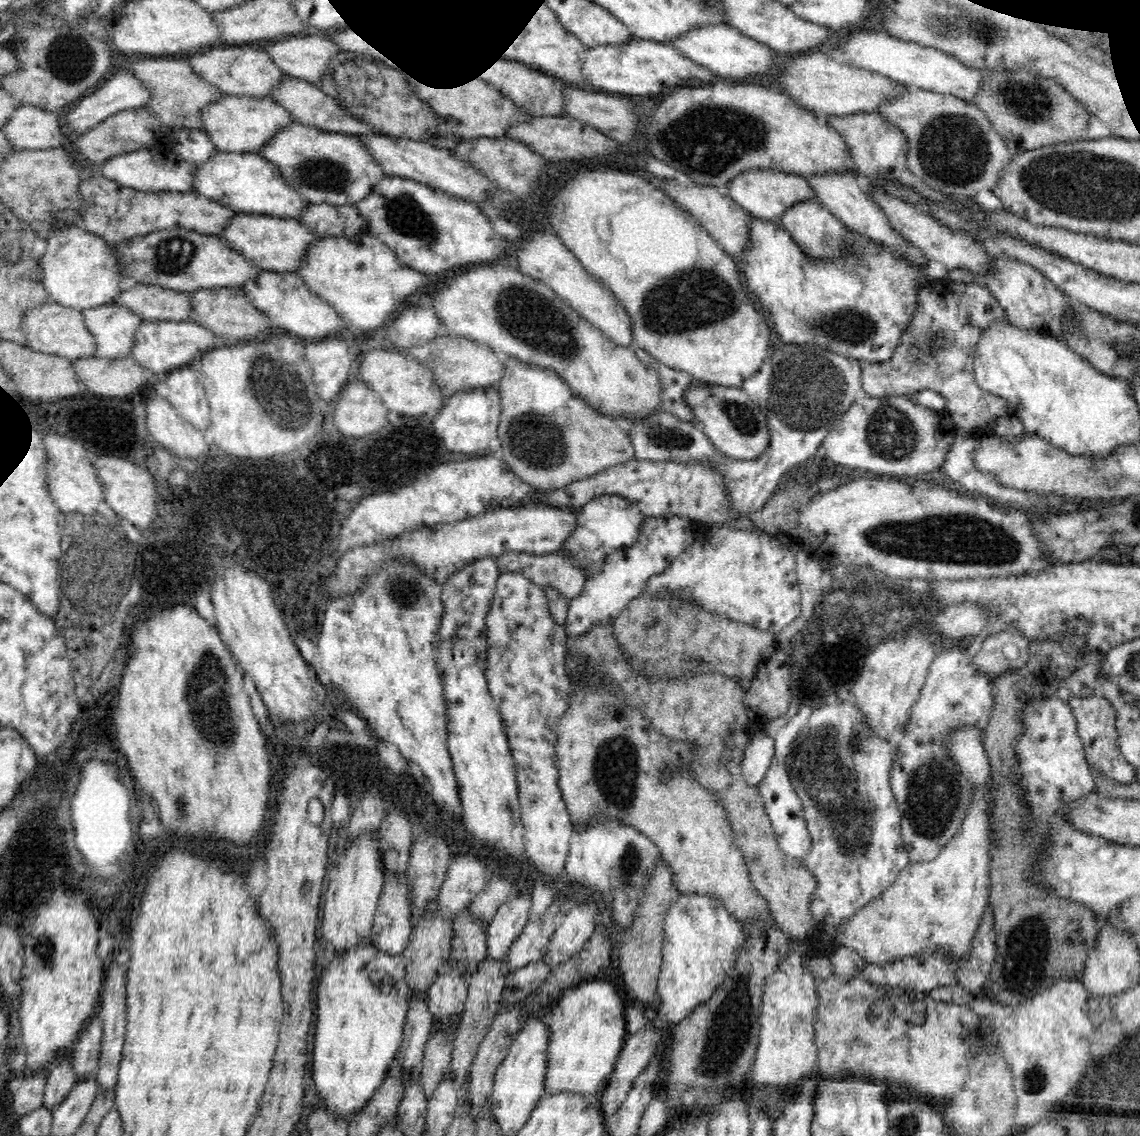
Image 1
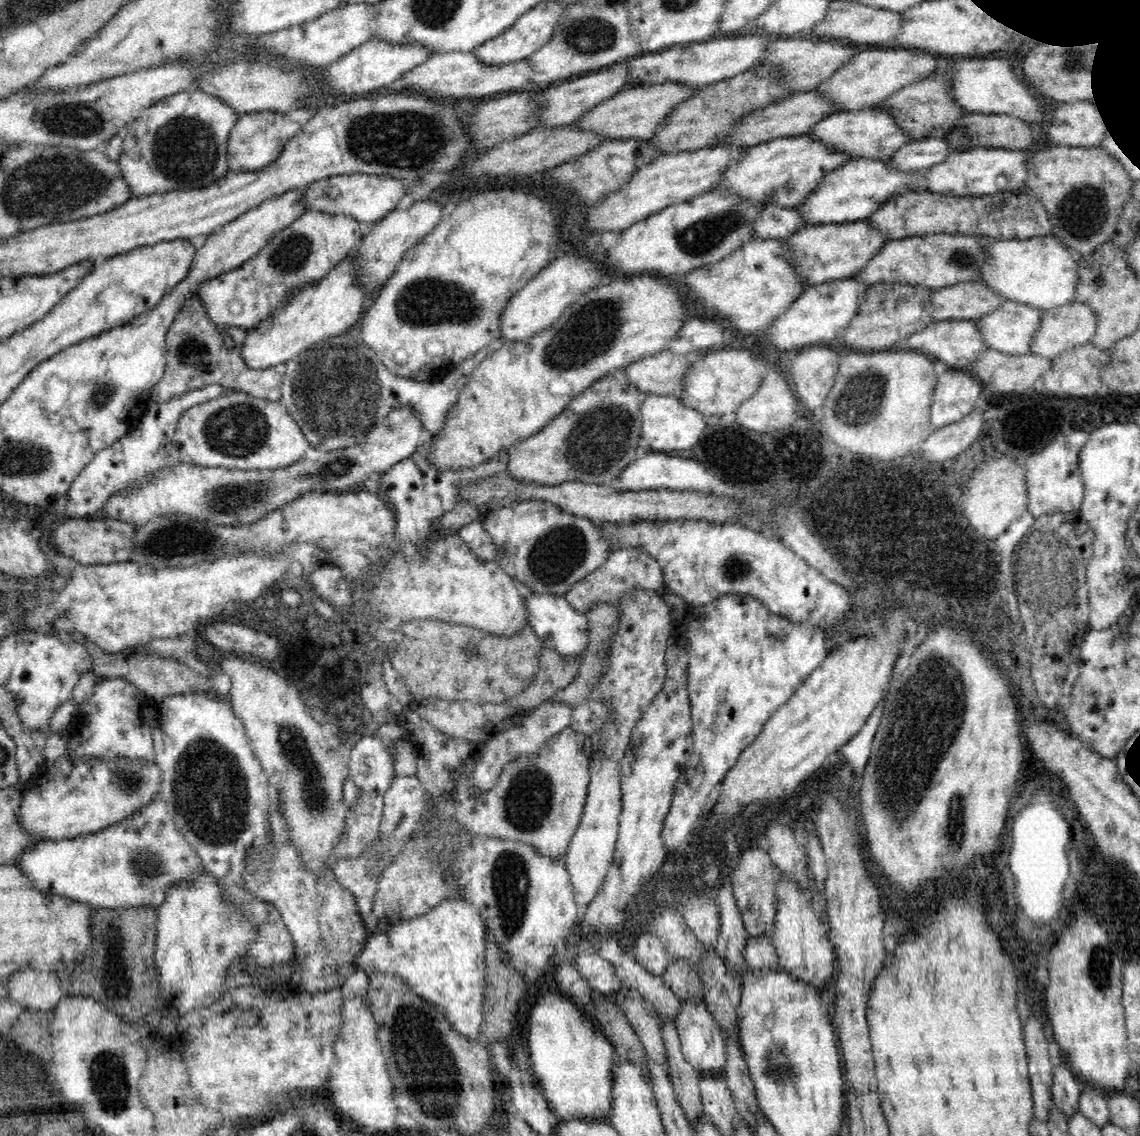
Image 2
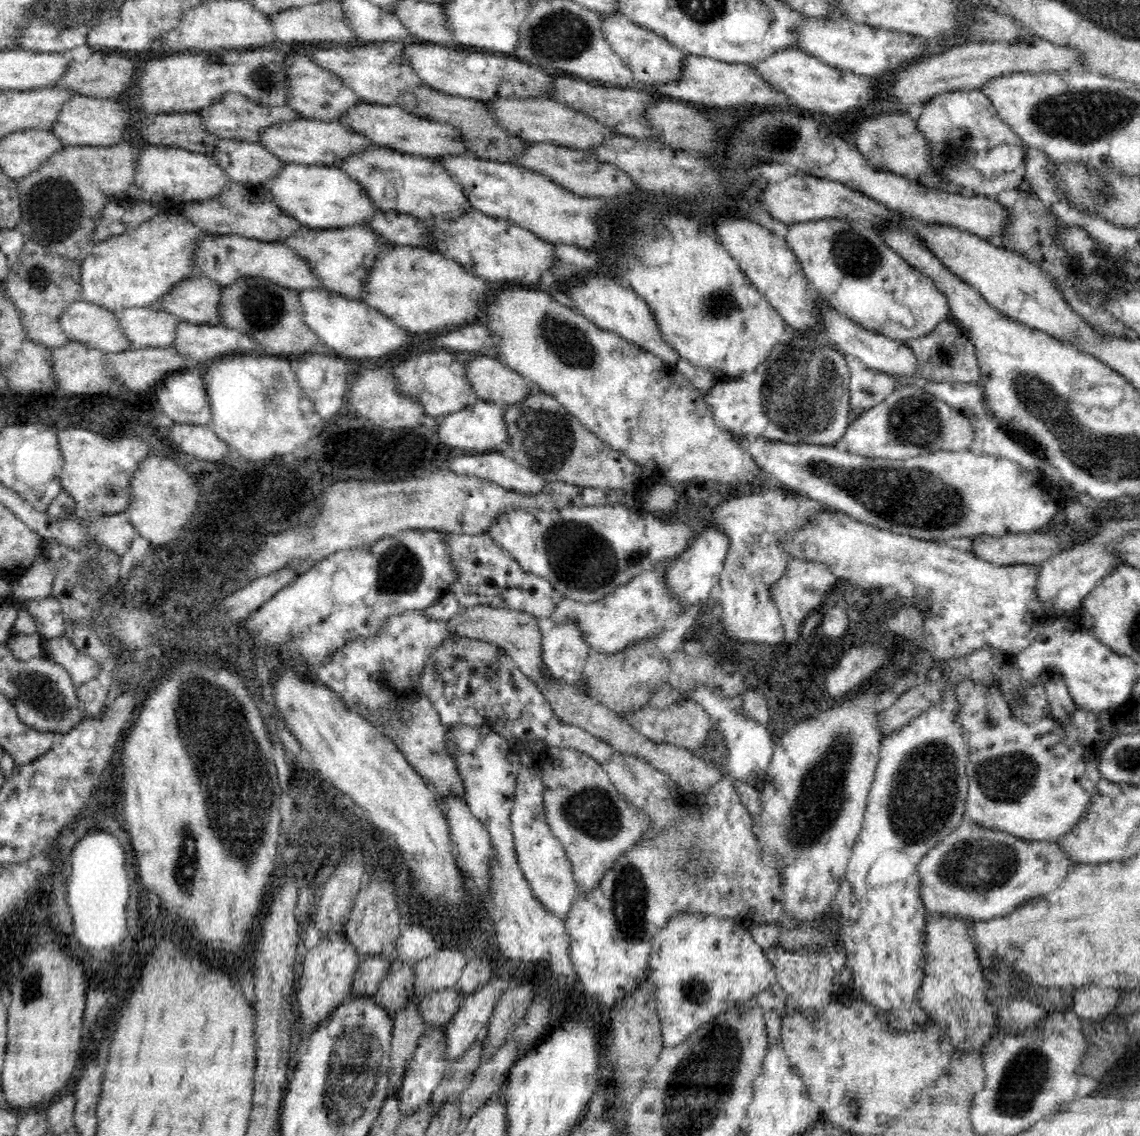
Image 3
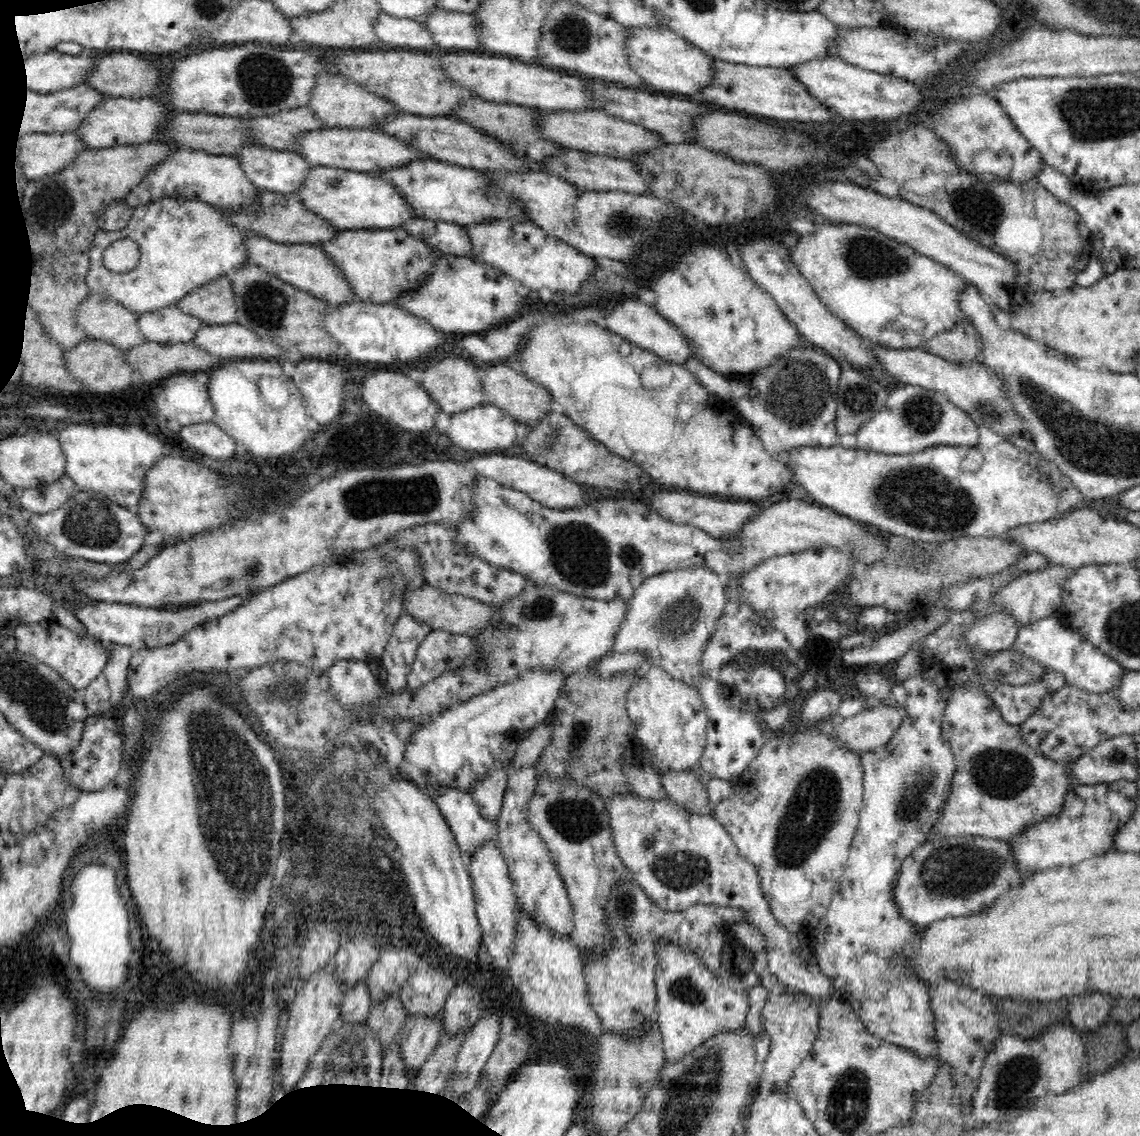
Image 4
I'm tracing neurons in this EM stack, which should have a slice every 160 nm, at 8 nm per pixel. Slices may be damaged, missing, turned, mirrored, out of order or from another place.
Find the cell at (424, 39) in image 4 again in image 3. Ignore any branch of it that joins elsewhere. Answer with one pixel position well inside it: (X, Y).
(369, 23)

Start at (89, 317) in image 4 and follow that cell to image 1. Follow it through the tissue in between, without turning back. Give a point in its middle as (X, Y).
(49, 329)

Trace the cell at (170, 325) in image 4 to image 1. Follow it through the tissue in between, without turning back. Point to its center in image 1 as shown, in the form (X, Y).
(112, 326)

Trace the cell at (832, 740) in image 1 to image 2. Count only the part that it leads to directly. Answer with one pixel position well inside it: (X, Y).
(323, 917)

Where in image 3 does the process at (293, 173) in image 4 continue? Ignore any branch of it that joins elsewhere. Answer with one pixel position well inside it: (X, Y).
(246, 163)

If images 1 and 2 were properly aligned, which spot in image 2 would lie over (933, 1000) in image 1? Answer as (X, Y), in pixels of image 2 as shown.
(206, 1000)

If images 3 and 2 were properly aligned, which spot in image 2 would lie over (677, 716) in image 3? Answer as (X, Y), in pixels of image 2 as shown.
(462, 716)

